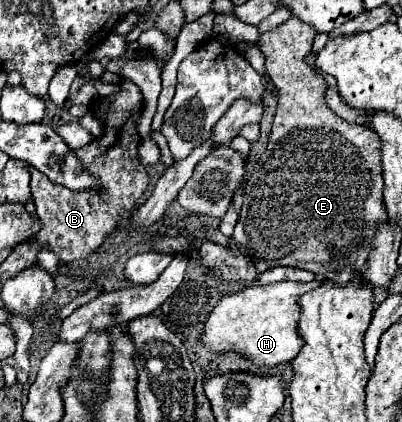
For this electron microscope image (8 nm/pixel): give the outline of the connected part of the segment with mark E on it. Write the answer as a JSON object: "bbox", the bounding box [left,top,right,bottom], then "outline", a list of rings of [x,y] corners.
{"bbox":[232,18,386,284],"outline":[[[290,18],[284,24],[280,24],[276,30],[264,32],[260,34],[260,50],[266,56],[266,72],[272,78],[274,86],[280,90],[280,100],[278,100],[278,108],[276,108],[276,116],[274,116],[274,124],[272,124],[272,136],[268,138],[268,146],[264,150],[264,154],[256,160],[254,172],[248,174],[246,184],[244,184],[244,204],[240,210],[240,218],[238,224],[234,228],[232,238],[246,248],[246,254],[252,258],[252,262],[256,262],[256,268],[260,272],[266,272],[270,268],[278,268],[278,266],[294,266],[294,268],[302,268],[308,270],[312,274],[316,274],[318,278],[332,278],[340,284],[350,280],[350,274],[358,270],[358,274],[364,274],[366,270],[366,258],[372,250],[372,234],[376,234],[376,226],[380,226],[380,218],[384,218],[386,208],[382,204],[382,166],[380,166],[380,140],[378,134],[374,130],[364,130],[364,126],[348,126],[342,118],[338,118],[324,102],[324,90],[326,90],[326,82],[322,78],[320,72],[314,72],[308,64],[306,64],[306,54],[310,54],[310,48],[316,36],[316,30],[312,30],[312,26],[306,26],[306,22],[300,22],[298,18]]]}

